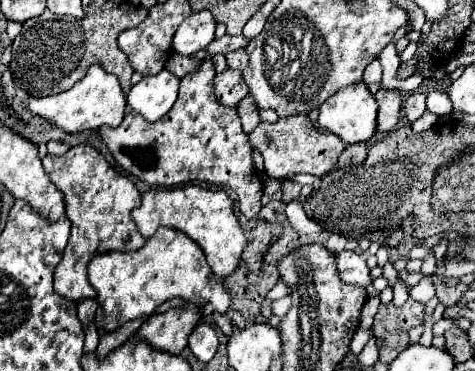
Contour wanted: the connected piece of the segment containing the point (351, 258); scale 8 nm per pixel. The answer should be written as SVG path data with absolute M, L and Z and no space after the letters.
M355 251L339 253L337 255L337 267L339 267L339 277L345 283L367 287L373 281L369 275L369 267L365 263L365 257L357 255Z

